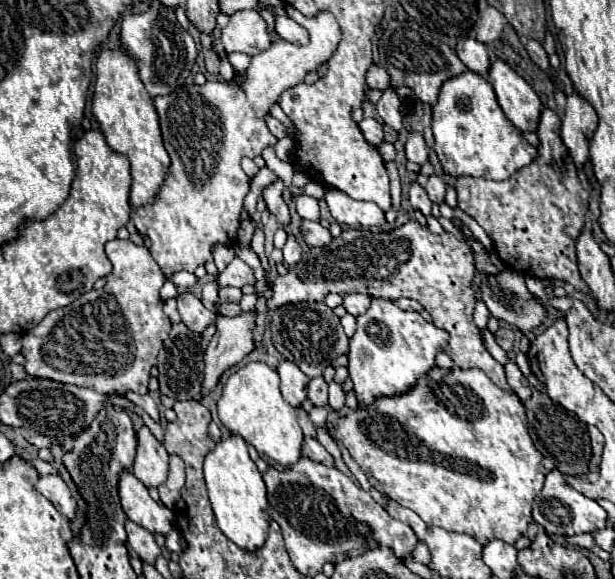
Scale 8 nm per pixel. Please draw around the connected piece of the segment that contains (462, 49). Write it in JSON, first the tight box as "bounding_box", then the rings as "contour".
{"bounding_box":[456,38,490,78],"contour":[[[466,38],[466,40],[458,42],[456,54],[458,54],[458,58],[462,58],[462,62],[468,66],[468,70],[472,70],[472,72],[476,72],[484,78],[488,76],[490,64],[488,64],[486,44],[482,44],[478,40],[472,40],[472,38]]]}

